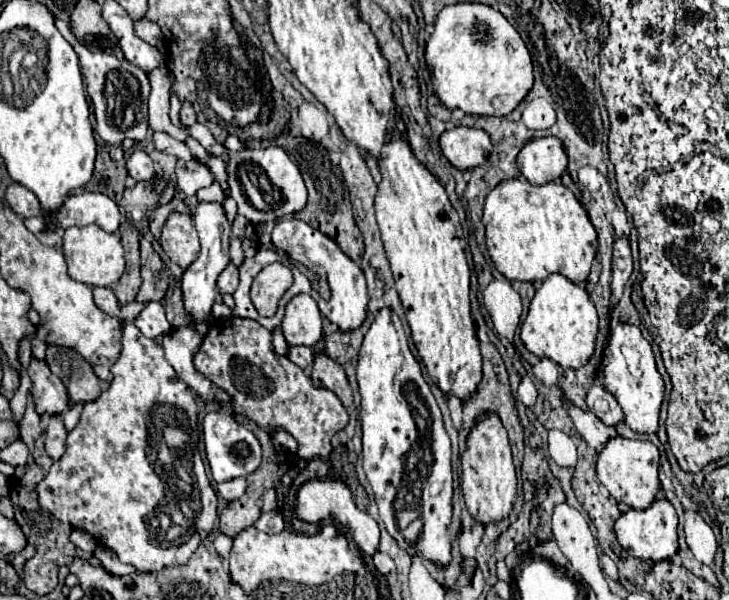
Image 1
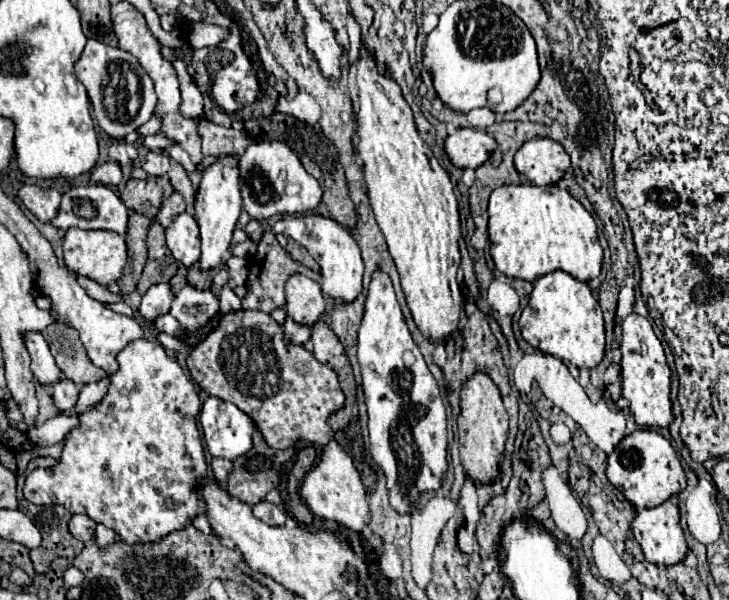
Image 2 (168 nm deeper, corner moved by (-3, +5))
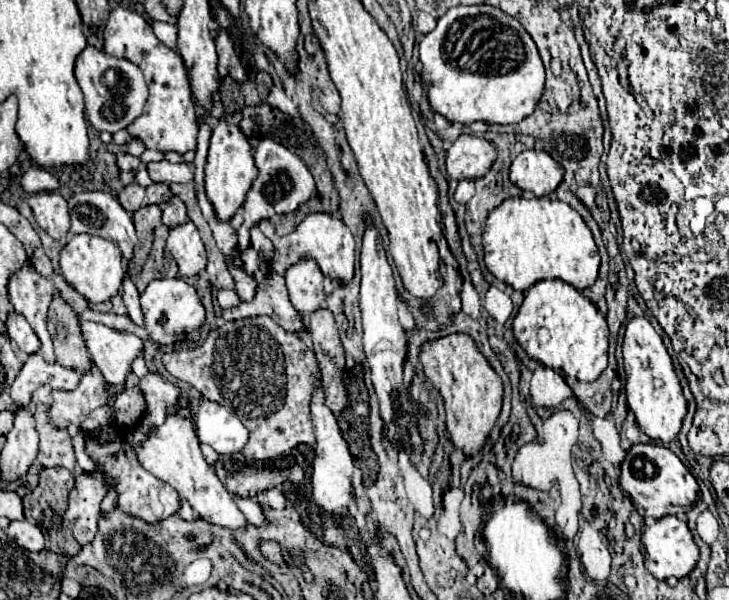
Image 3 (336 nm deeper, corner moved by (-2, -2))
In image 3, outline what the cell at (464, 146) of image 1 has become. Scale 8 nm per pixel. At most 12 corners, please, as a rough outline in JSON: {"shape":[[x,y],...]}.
{"shape":[[461,135],[447,151],[449,177],[479,179],[495,147]]}

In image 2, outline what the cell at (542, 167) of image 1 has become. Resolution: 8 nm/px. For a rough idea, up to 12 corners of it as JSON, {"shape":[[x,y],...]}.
{"shape":[[532,138],[514,156],[532,184],[556,184],[570,168],[558,142]]}

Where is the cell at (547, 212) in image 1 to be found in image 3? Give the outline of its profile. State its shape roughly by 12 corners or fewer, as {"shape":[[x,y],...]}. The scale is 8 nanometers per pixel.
{"shape":[[513,197],[483,231],[487,269],[517,291],[599,271],[581,215]]}

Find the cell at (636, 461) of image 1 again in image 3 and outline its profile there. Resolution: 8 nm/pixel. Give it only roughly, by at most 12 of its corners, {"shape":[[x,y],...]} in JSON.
{"shape":[[633,445],[621,489],[645,519],[689,509],[699,485],[661,445]]}

